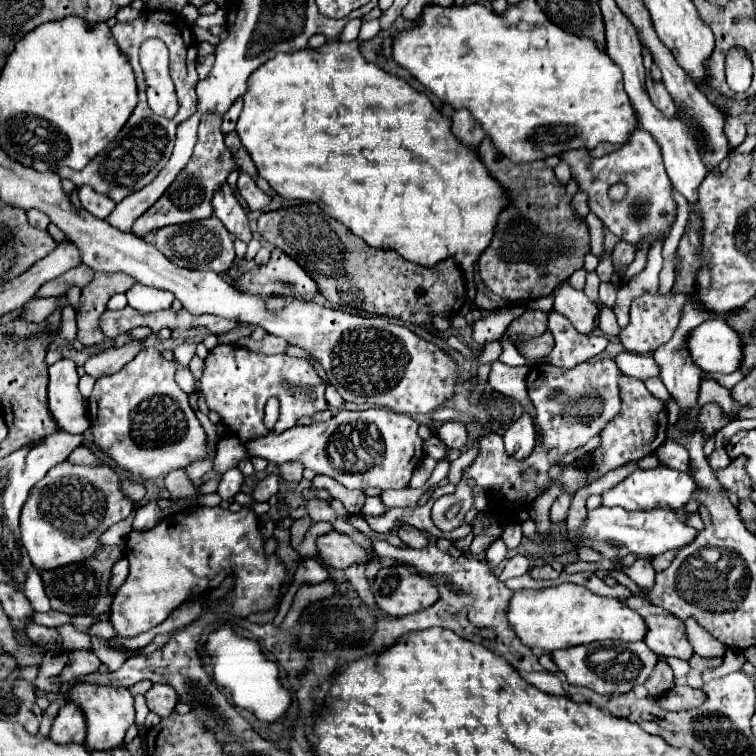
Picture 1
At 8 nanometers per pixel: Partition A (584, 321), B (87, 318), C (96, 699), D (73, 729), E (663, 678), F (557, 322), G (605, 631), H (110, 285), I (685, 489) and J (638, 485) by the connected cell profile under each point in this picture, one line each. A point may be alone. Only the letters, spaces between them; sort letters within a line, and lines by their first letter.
A
B H
C
D
E
F
G
I J

